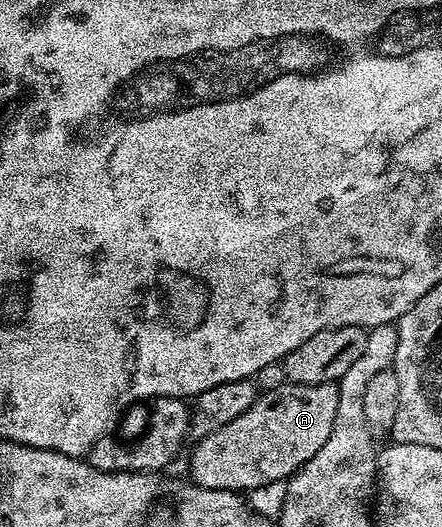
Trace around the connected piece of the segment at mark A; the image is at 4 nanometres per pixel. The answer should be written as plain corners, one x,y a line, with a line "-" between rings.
323,382
309,386
285,384
261,392
254,404
242,412
242,416
230,420
230,424
222,424
222,428
210,432
210,436
199,439
193,445
196,447
192,450
191,481
207,490
251,492
291,478
315,456
318,448
322,448
322,444
326,444
326,439
330,437
330,428
334,428
334,416
338,416
339,391
337,383

